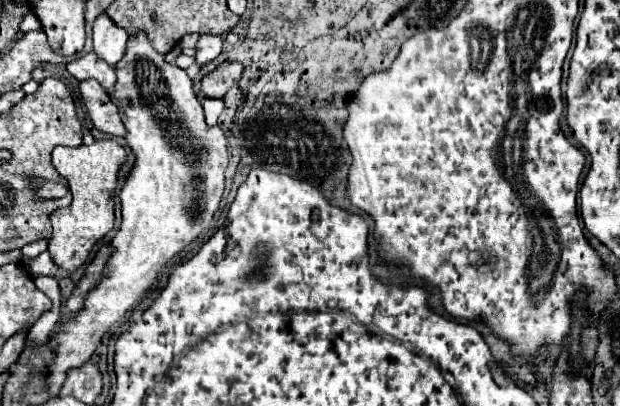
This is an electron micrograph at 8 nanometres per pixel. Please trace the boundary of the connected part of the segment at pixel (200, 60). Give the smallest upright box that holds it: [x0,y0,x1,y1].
[196,34,222,66]

